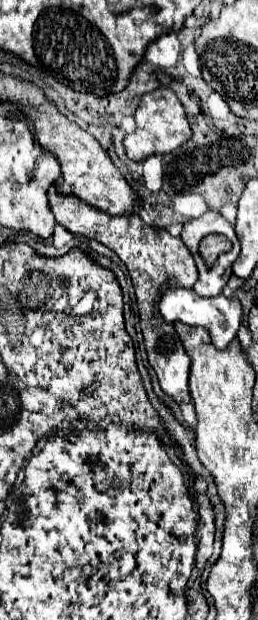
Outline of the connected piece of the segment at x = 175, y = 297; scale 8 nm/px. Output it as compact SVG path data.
M169 287L165 289L161 301L159 301L159 311L163 315L163 319L167 323L175 323L177 319L187 323L187 325L199 325L199 327L207 327L213 339L213 345L217 349L225 349L233 337L237 335L237 329L241 325L241 303L237 297L227 299L225 295L217 295L217 297L199 297L193 289L187 287Z

